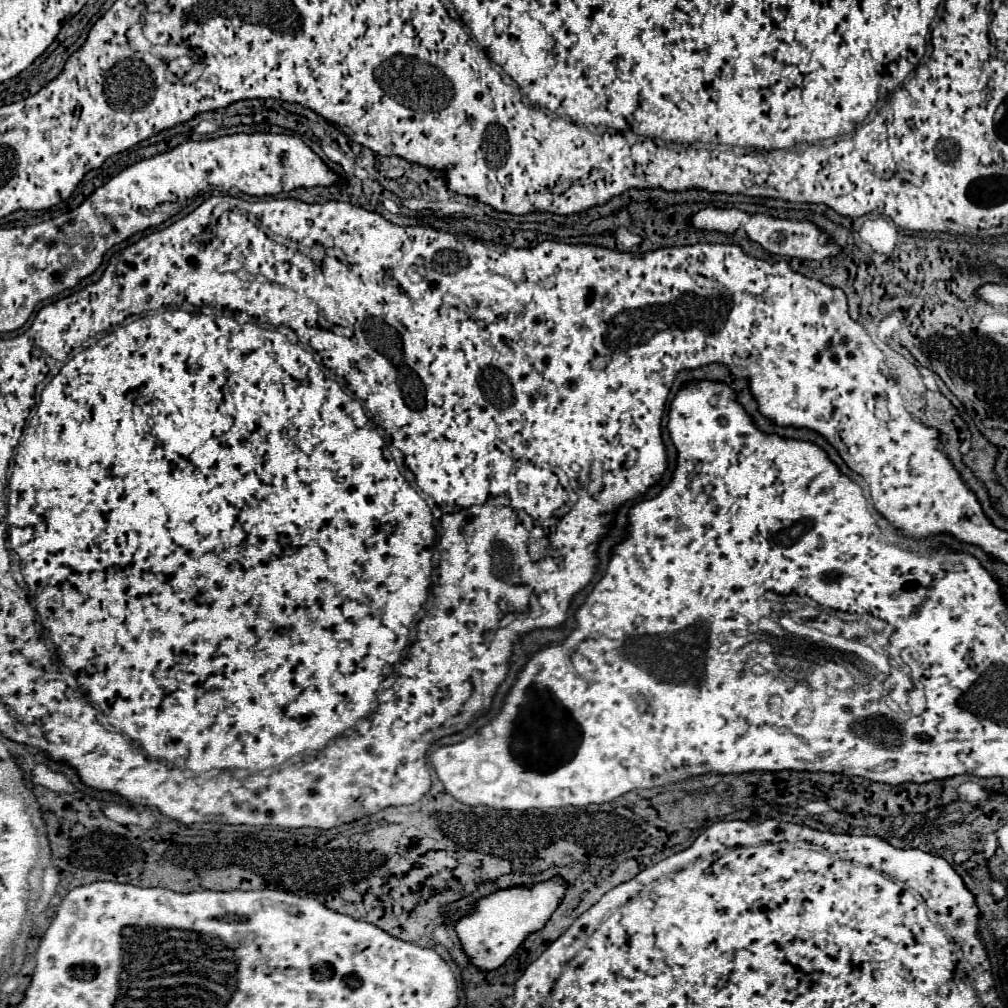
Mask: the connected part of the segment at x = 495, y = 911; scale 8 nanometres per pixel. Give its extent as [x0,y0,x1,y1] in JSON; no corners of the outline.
[456,877,566,971]

